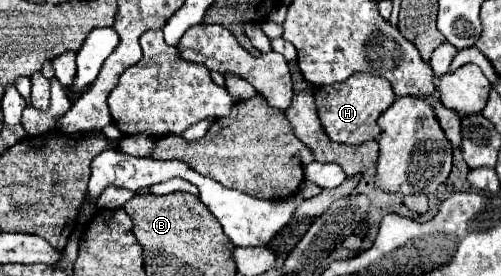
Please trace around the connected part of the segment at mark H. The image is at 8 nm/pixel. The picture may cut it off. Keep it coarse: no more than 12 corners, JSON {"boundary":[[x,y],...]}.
{"boundary":[[362,73],[316,89],[332,141],[378,139],[376,119],[396,99]]}

